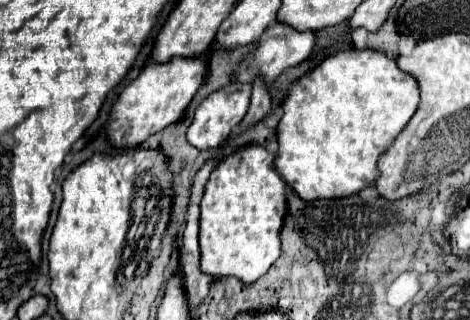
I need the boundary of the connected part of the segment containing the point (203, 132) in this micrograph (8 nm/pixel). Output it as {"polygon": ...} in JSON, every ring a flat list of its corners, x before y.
{"polygon":[[231,82,225,88,207,96,197,108,195,120,187,130,187,142,193,144,197,150,211,150,223,144,225,138,231,134,231,128,235,128,243,120,249,106,249,98,251,98,251,86,243,86,237,82]]}

